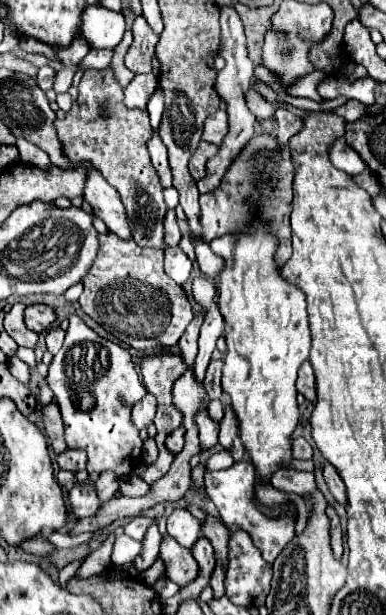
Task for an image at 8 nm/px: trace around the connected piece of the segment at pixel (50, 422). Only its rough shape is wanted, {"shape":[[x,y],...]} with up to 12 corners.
{"shape":[[55,400],[43,406],[43,424],[55,454],[63,452],[61,412]]}

